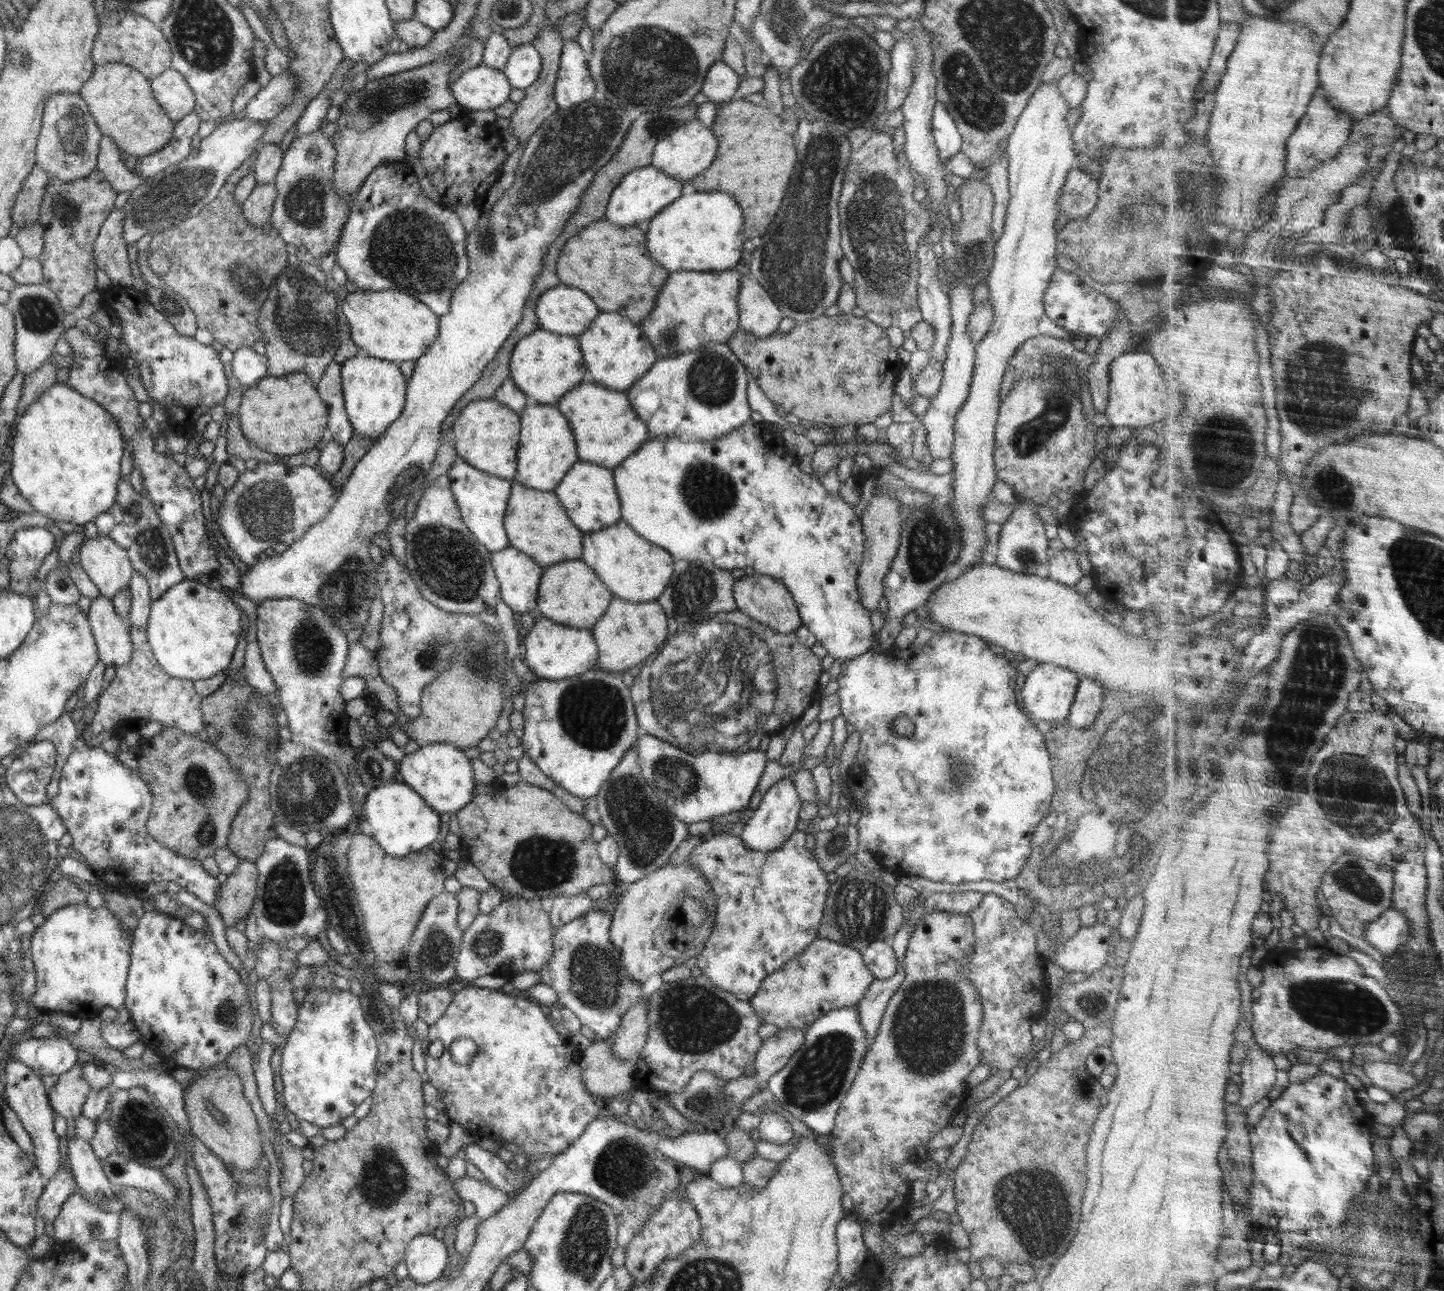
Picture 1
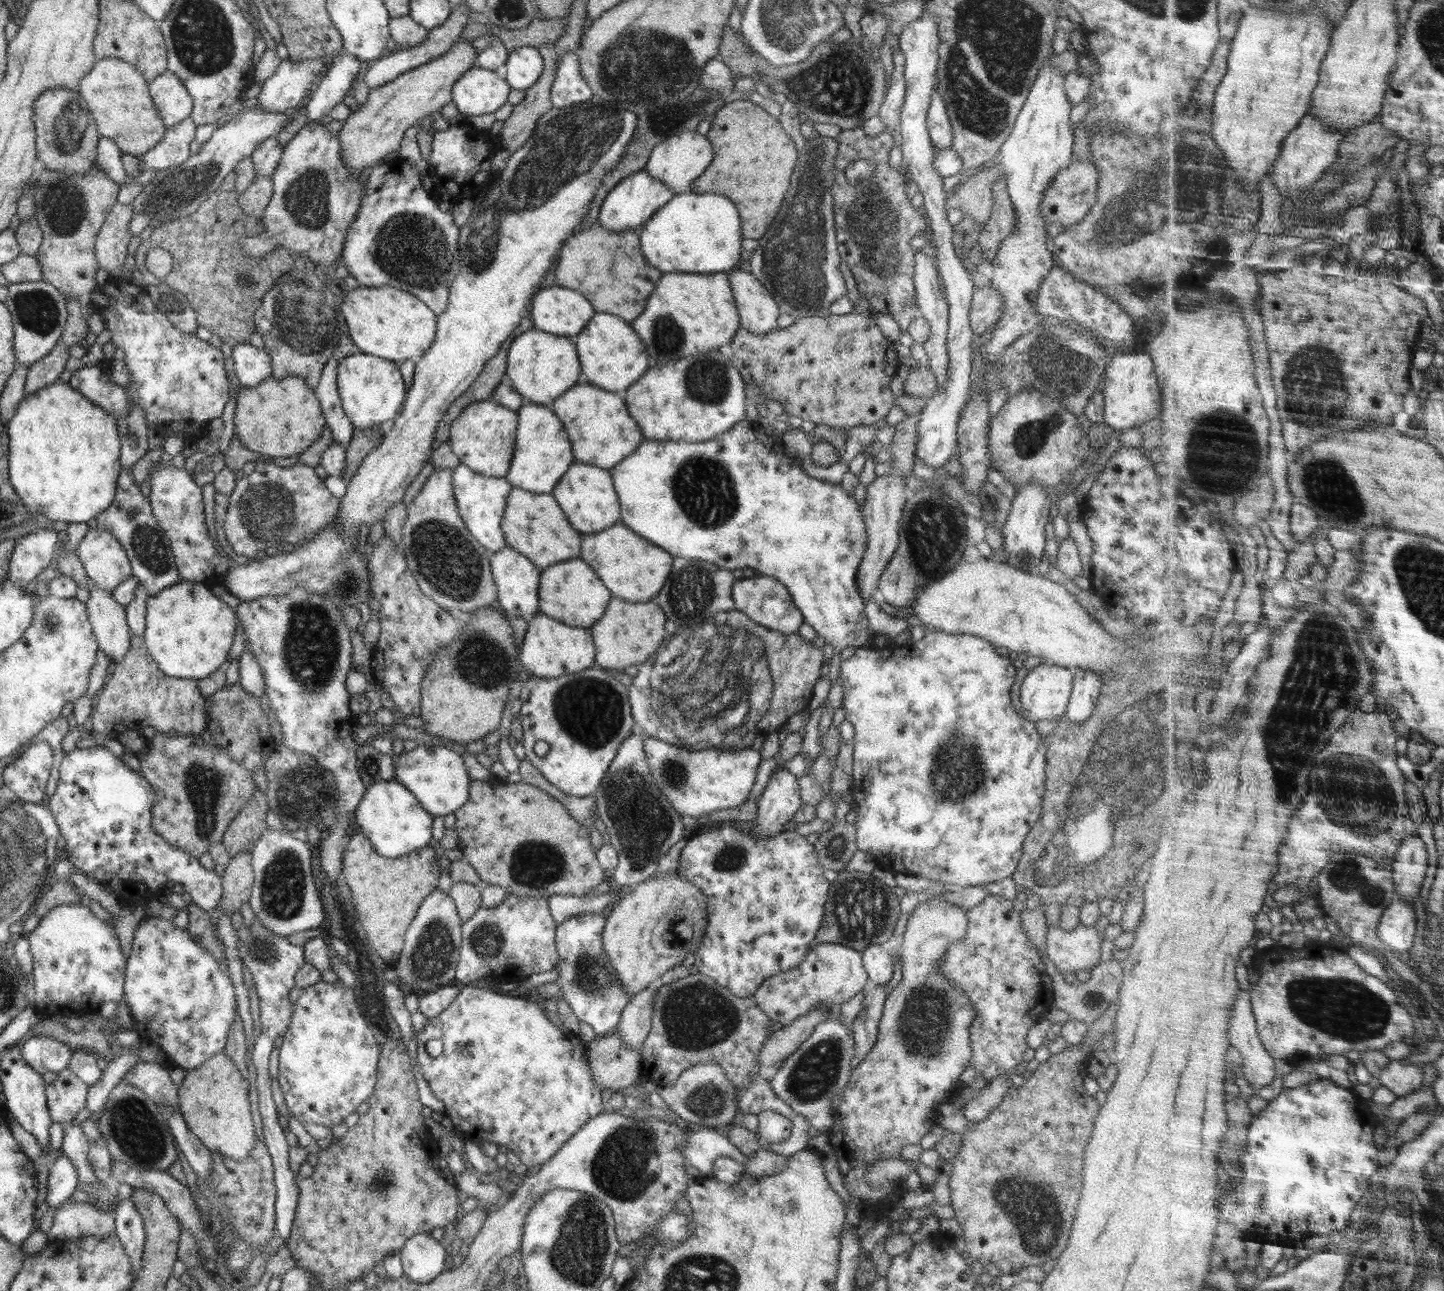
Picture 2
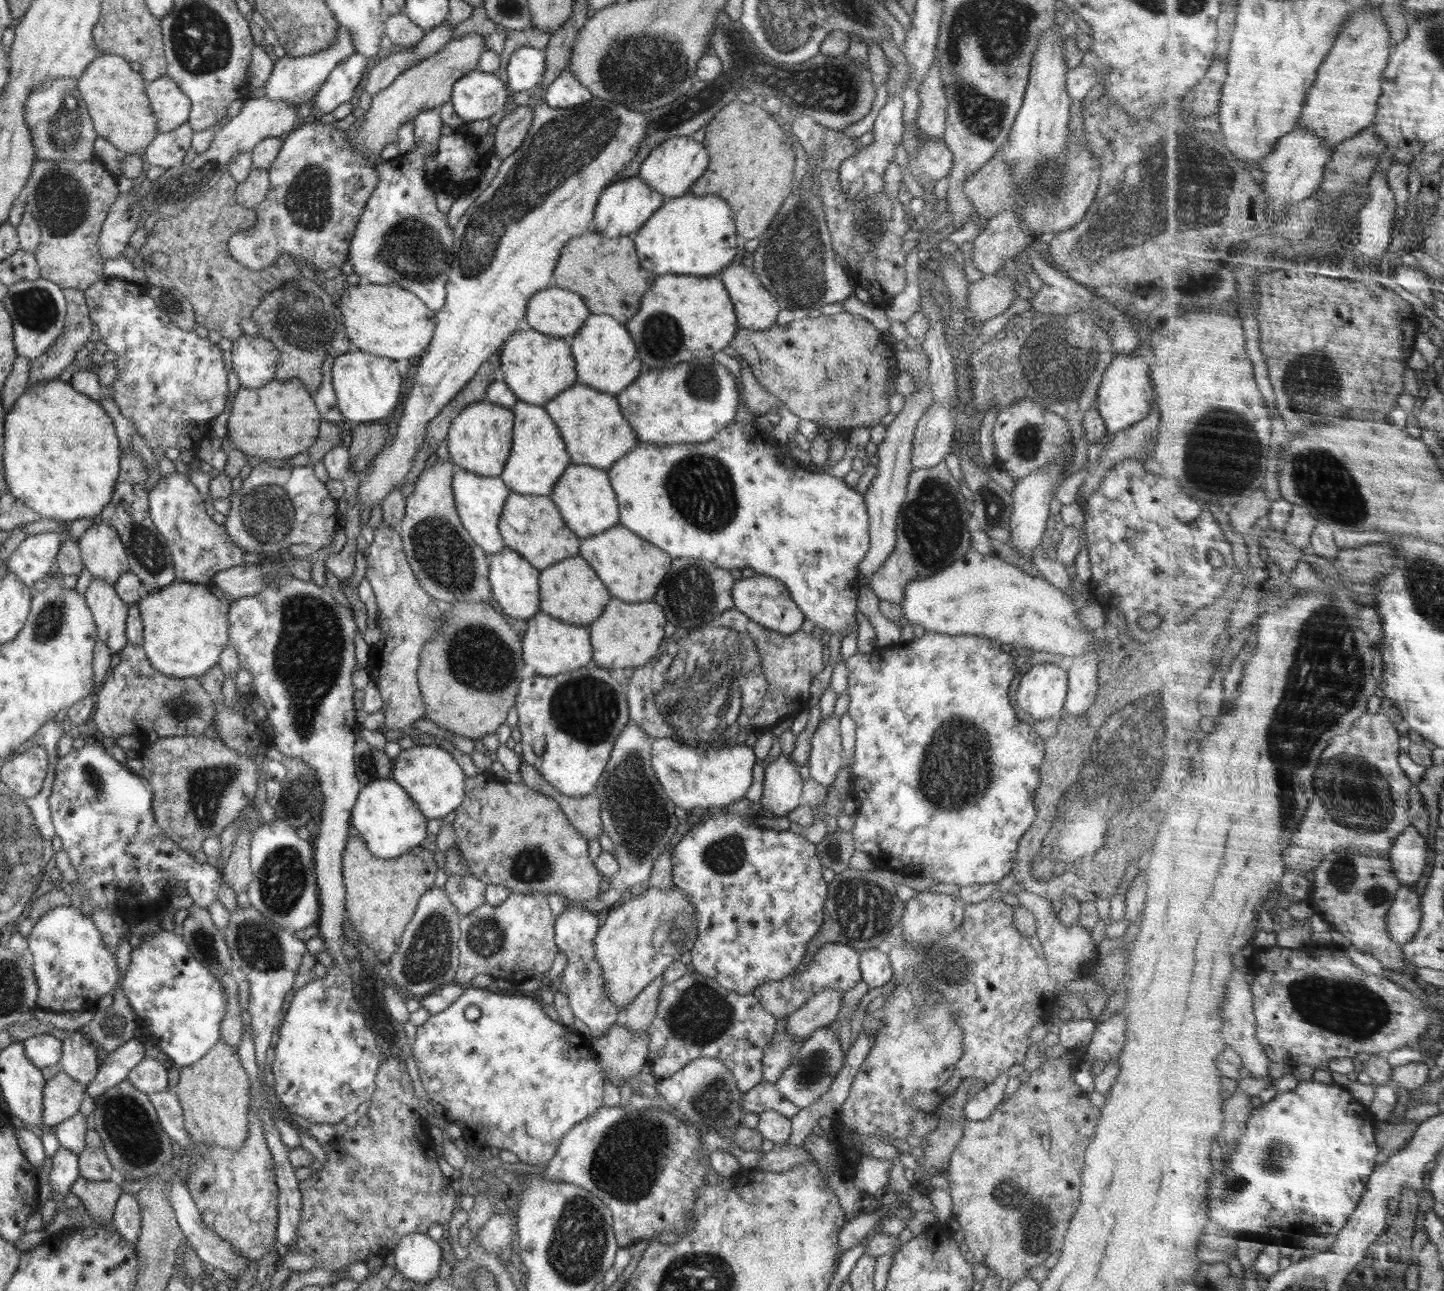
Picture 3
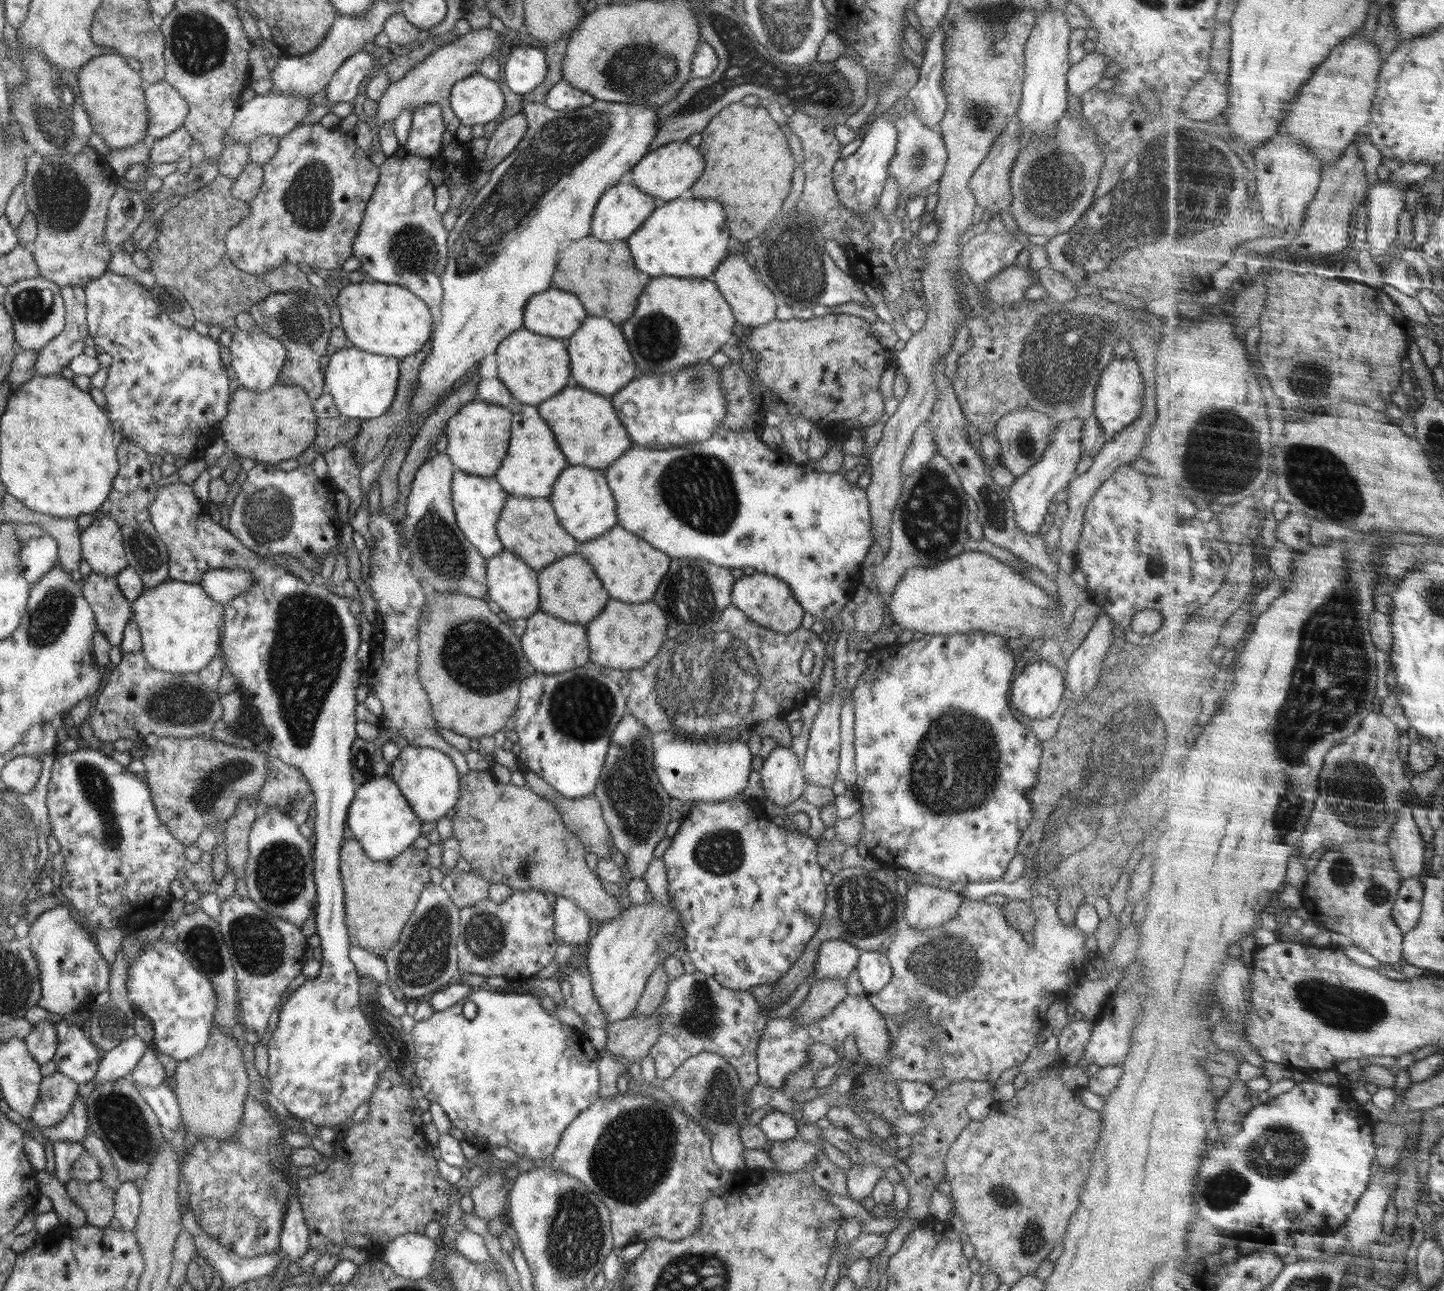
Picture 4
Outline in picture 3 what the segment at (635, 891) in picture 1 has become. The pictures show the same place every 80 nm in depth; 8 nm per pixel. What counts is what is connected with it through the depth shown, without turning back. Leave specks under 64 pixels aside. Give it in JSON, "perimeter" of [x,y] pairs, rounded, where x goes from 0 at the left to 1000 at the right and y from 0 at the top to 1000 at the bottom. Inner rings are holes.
{"perimeter":[[[468,685],[463,686],[463,687],[449,687],[448,690],[442,695],[437,694],[436,699],[429,699],[421,705],[421,710],[418,713],[418,716],[415,717],[413,724],[411,728],[412,733],[413,744],[417,751],[419,762],[419,770],[428,780],[429,784],[431,781],[435,779],[455,756],[459,754],[463,747],[471,744],[476,737],[476,733],[474,733],[474,736],[468,736],[468,741],[464,739],[458,739],[453,734],[453,723],[454,720],[458,716],[463,717],[461,725],[463,730],[475,730],[475,731],[481,731],[482,730],[483,717],[482,711],[480,710],[479,699],[477,698],[476,693]]]}

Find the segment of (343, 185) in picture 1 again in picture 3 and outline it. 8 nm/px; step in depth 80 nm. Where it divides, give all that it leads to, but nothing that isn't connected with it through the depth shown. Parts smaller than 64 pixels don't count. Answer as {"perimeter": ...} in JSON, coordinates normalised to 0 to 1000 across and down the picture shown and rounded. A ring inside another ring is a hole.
{"perimeter":[[[325,26],[318,31],[313,29],[302,42],[291,46],[287,51],[282,53],[269,68],[258,74],[258,81],[255,87],[253,87],[251,95],[247,93],[241,102],[242,111],[255,124],[261,122],[268,112],[275,112],[274,102],[278,96],[286,93],[294,85],[304,85],[307,79],[312,78],[314,64],[330,54],[332,45],[338,38],[335,33],[336,29],[332,26]]]}

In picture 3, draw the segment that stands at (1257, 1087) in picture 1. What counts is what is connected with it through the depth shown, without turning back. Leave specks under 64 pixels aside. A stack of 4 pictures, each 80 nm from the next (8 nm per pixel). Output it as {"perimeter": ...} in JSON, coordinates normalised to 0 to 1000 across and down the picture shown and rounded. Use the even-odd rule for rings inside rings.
{"perimeter":[[[857,747],[855,750],[855,753],[853,755],[852,760],[850,761],[850,775],[847,777],[847,789],[848,789],[848,805],[850,806],[851,810],[858,816],[858,818],[861,820],[862,826],[867,830],[867,833],[880,835],[880,825],[881,822],[877,818],[875,809],[873,808],[871,805],[871,791],[870,785],[869,784],[869,770],[868,769],[868,763],[864,758],[864,755],[861,752],[857,751]]]}

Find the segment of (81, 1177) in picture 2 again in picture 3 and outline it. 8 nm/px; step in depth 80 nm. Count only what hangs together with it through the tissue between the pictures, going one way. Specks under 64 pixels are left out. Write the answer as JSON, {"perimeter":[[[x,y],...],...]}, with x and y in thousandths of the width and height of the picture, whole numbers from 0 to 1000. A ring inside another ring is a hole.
{"perimeter":[[[54,860],[48,866],[37,873],[37,878],[43,888],[52,892],[55,896],[60,888],[59,880],[62,871],[62,867],[60,866]]]}

